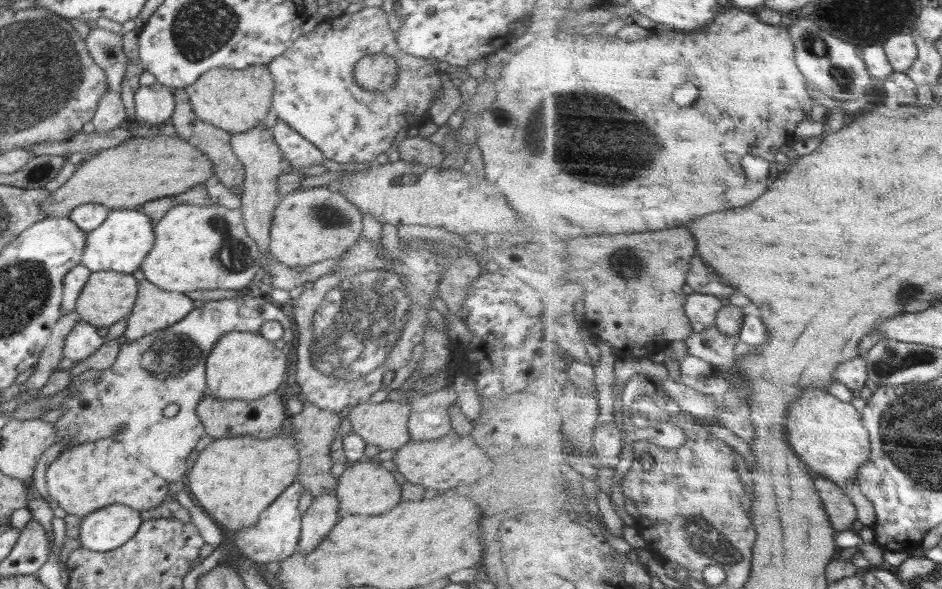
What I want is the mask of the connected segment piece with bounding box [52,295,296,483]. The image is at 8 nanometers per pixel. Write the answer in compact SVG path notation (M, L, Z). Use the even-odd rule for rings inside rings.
M242 295L241 297L225 298L215 301L203 301L202 307L193 308L182 320L180 320L180 322L169 326L167 329L157 330L157 332L147 334L142 338L138 338L138 340L123 343L120 347L119 353L117 354L116 361L106 371L89 369L82 372L79 376L72 378L70 386L68 386L68 388L72 390L72 393L70 393L70 397L68 397L68 399L60 405L60 408L63 408L66 411L64 411L62 417L60 417L55 424L52 424L52 426L54 426L55 442L68 439L70 440L69 446L71 447L72 445L96 442L100 440L100 438L114 438L116 442L122 442L122 444L126 446L125 450L128 454L132 454L132 456L136 457L140 460L140 462L145 463L147 467L150 467L150 470L153 470L158 476L161 476L164 480L166 480L166 482L171 483L178 482L179 480L185 480L187 471L189 470L189 468L186 467L185 460L188 458L190 452L195 449L198 441L206 435L206 430L202 425L202 421L200 421L200 417L195 412L198 408L198 404L200 404L200 400L207 395L206 360L208 359L208 355L210 354L212 347L222 335L229 332L238 331L260 334L260 326L262 326L264 322L268 322L268 320L276 320L276 322L280 322L284 330L283 339L285 342L292 341L296 331L294 328L294 321L284 314L279 304L270 302L264 295L258 297ZM169 404L176 404L179 408L178 413L174 417L166 417L162 413L162 410L164 410L164 408L166 408Z

